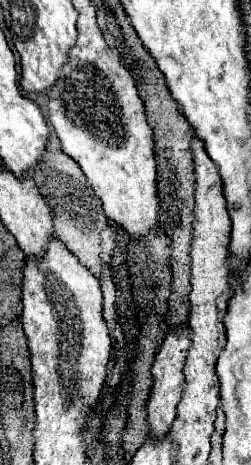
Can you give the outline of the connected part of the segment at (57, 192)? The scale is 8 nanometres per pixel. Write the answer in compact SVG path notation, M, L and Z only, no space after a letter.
M46 151L44 161L38 163L38 167L34 167L30 171L32 179L36 181L40 193L44 195L44 199L48 201L48 205L52 207L54 213L54 229L58 239L66 245L66 249L78 257L78 261L90 269L92 275L100 277L102 273L102 259L100 259L100 233L102 229L108 225L108 217L102 209L100 201L88 201L88 199L100 199L96 197L94 189L88 185L82 169L78 167L78 163L68 157L62 151Z

